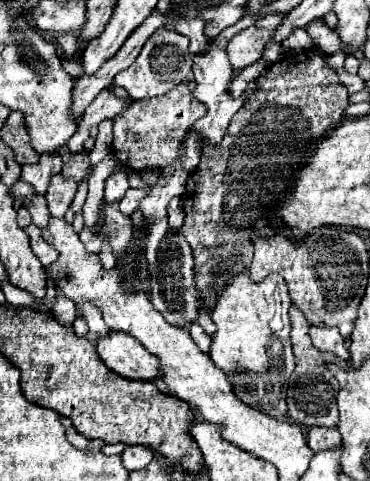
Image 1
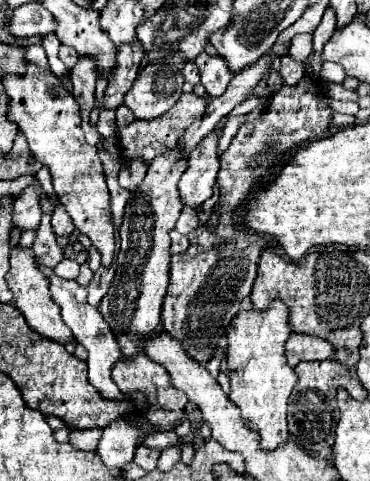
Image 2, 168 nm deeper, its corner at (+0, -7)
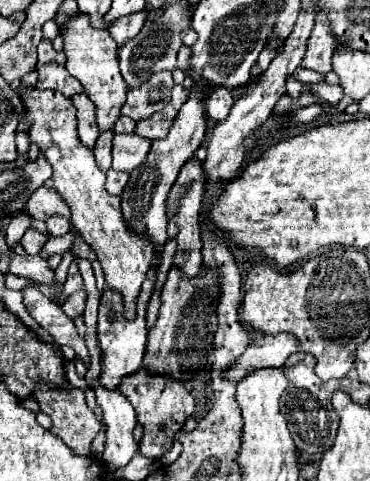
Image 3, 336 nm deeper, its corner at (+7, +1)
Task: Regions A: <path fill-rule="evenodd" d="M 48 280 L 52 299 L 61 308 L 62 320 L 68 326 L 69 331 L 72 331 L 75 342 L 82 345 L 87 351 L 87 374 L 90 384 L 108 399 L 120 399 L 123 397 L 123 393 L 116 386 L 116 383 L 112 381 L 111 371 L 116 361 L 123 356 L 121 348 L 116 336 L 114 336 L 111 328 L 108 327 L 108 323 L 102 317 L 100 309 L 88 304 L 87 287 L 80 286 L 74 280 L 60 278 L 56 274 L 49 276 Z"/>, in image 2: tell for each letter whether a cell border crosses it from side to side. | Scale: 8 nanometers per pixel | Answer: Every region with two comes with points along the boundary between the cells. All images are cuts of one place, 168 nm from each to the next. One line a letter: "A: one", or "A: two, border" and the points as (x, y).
A: one

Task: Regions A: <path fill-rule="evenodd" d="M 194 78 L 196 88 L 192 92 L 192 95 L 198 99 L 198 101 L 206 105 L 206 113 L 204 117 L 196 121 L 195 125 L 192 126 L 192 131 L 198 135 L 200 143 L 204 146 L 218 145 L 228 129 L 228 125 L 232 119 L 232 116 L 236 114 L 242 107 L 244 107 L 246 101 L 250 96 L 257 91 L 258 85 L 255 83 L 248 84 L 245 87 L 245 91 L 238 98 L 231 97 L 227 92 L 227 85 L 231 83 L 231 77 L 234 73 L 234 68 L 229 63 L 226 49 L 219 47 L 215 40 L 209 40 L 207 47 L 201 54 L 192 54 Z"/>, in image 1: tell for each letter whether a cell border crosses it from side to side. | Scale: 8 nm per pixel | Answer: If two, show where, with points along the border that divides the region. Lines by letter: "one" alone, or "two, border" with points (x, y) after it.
A: one

